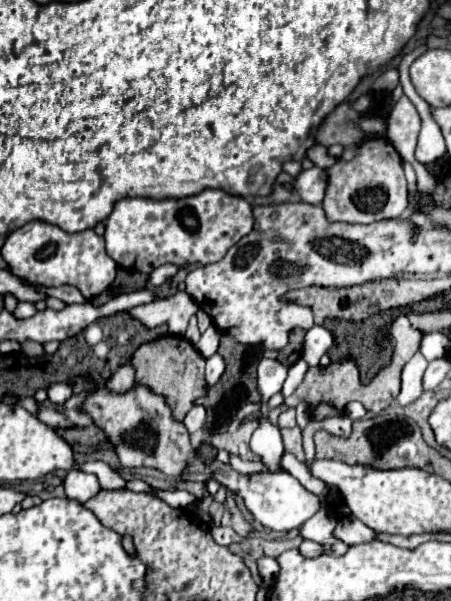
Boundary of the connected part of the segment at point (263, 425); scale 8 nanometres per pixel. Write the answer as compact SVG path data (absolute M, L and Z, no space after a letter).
M268 416L258 418L258 428L250 438L250 450L262 460L268 472L286 472L280 464L280 458L284 454L280 430L270 422Z

